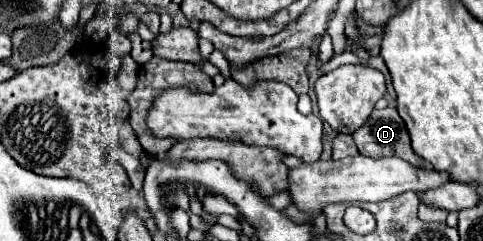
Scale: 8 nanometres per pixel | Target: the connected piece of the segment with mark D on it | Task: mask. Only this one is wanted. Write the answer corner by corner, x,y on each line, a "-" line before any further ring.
394,107
374,111
372,117
368,117
368,121
364,123
364,127
358,127
352,133
352,139
356,141
356,147
362,155
368,157
396,155
416,167
422,165
422,159
412,151
406,123
400,119

